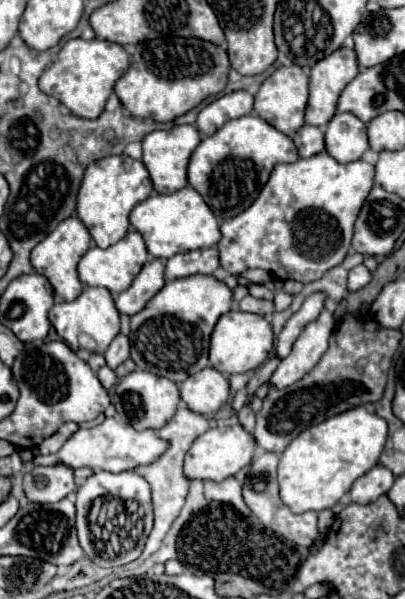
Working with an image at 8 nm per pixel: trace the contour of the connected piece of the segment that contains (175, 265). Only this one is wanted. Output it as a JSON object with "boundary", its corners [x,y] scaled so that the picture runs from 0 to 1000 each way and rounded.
{"boundary":[[[533,414],[464,417],[425,427],[410,437],[410,467],[440,467],[479,457],[523,461],[538,444],[543,444],[543,424]]]}

